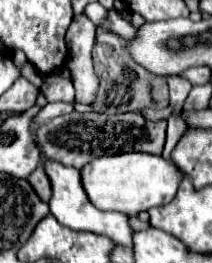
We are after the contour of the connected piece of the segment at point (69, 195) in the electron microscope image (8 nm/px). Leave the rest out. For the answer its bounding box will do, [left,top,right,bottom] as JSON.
[44,159,132,247]

